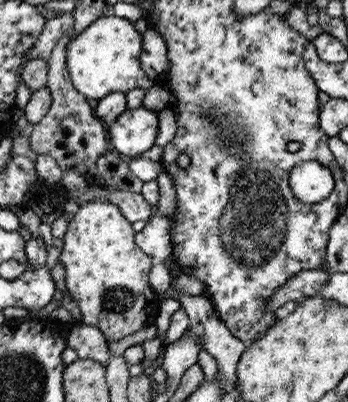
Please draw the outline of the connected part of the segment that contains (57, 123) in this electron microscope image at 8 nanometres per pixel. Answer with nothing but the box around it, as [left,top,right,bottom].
[28,36,144,193]

